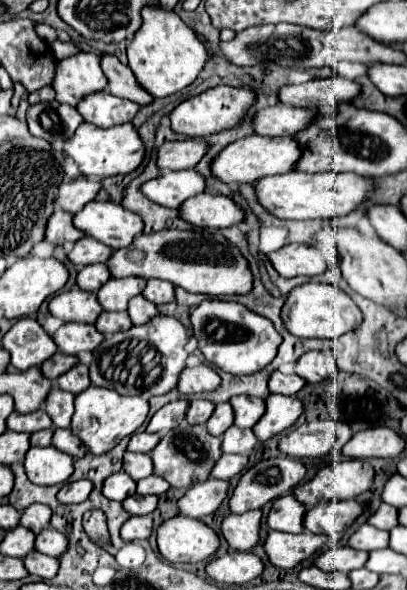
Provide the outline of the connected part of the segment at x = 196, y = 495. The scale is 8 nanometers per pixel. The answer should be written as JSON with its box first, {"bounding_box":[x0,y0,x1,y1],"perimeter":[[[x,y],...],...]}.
{"bounding_box":[179,478,229,518],"perimeter":[[[217,478],[191,486],[185,492],[185,496],[179,500],[181,514],[189,518],[203,518],[207,514],[213,514],[227,498],[227,488],[229,488],[229,482],[217,480]]]}

